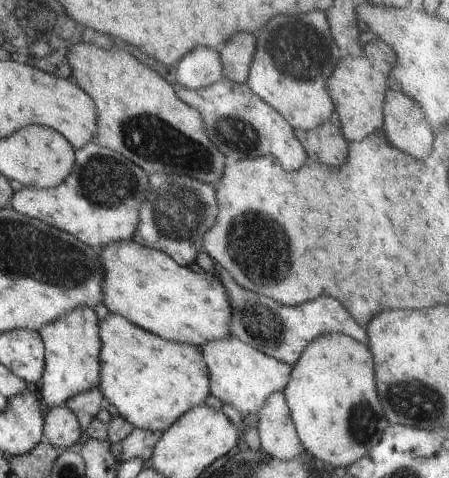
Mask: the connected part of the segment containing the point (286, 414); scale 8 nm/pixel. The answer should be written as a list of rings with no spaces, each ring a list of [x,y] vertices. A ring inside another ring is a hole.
[[[276,392],[266,400],[258,419],[261,451],[282,461],[294,458],[310,461],[302,442],[298,439],[283,392]]]

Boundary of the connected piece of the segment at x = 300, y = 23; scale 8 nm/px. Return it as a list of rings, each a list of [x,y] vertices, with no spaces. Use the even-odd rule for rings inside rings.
[[[312,10],[312,12],[300,14],[300,16],[276,16],[268,24],[264,24],[258,34],[256,54],[253,56],[245,83],[256,96],[276,109],[276,112],[292,128],[307,131],[310,128],[316,128],[324,120],[328,120],[330,114],[334,112],[334,106],[326,92],[326,80],[330,78],[332,70],[336,68],[340,56],[343,57],[343,52],[340,52],[334,43],[327,16],[324,16],[320,10]]]

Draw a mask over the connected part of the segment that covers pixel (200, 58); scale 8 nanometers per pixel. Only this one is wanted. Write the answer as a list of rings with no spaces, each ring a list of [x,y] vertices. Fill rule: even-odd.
[[[204,46],[188,52],[178,62],[176,74],[178,85],[194,90],[203,89],[225,77],[219,54]]]

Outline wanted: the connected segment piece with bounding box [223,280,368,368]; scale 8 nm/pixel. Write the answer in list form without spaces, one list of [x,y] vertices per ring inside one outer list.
[[[226,280],[223,285],[232,306],[231,337],[238,338],[244,344],[263,352],[267,357],[288,364],[292,368],[300,360],[306,346],[320,336],[332,333],[348,334],[358,342],[364,344],[368,342],[366,330],[358,326],[358,322],[342,308],[340,302],[336,302],[336,298],[320,296],[300,306],[282,306],[266,296],[240,288],[234,280]]]

